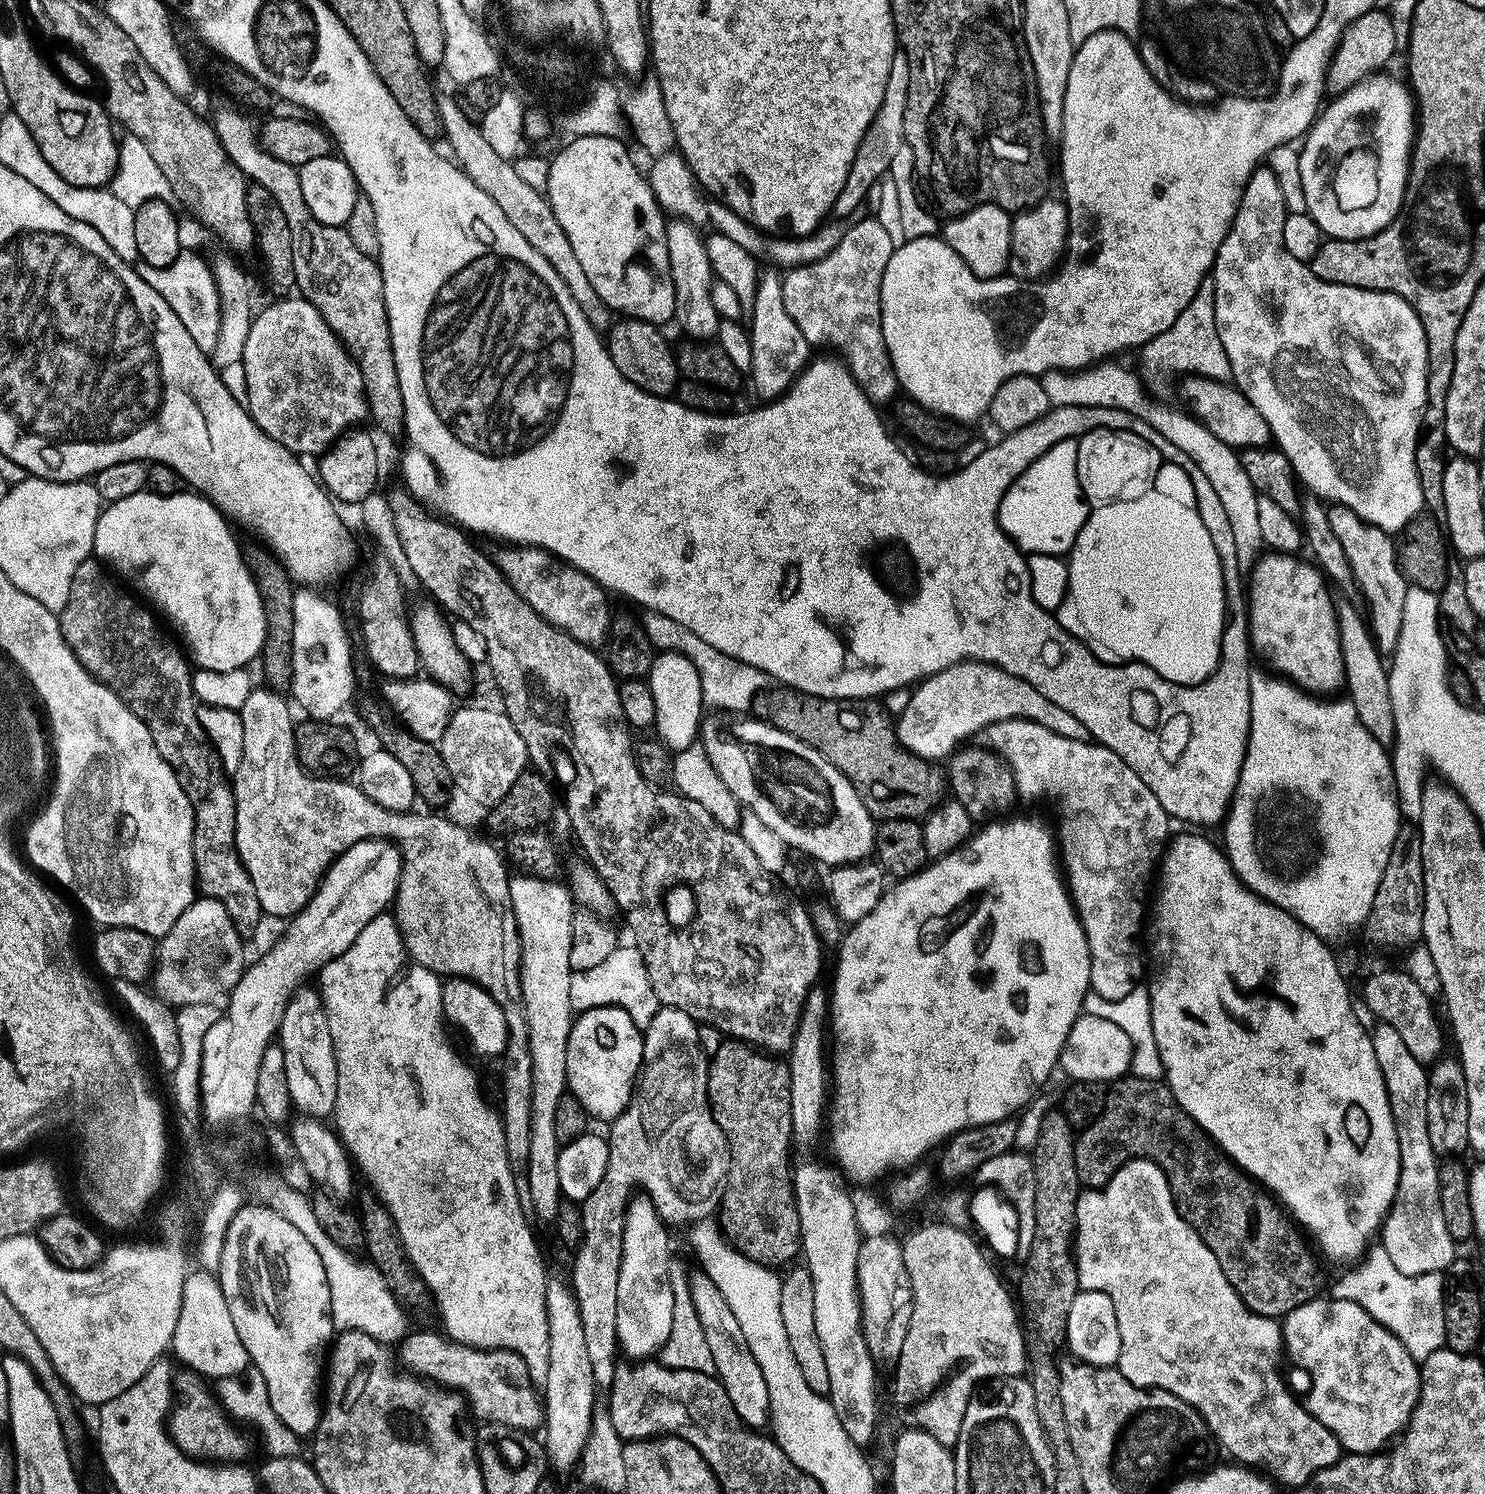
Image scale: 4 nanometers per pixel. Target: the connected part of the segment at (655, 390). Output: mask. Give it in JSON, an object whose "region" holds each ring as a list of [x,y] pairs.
{"region":[[[624,318],[613,323],[606,343],[615,366],[624,378],[646,394],[668,398],[679,388],[682,374],[680,374],[679,366],[676,365],[676,356],[672,353],[667,338],[660,332],[663,331],[657,325]]]}

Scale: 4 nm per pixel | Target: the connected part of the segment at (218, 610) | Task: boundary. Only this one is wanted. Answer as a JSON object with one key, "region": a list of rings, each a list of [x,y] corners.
{"region":[[[151,490],[107,505],[101,511],[96,531],[95,559],[107,565],[113,573],[121,572],[130,583],[137,584],[172,619],[195,667],[206,672],[239,672],[247,669],[252,666],[248,664],[261,659],[266,642],[266,606],[262,606],[257,577],[252,576],[248,569],[232,531],[233,525],[224,513],[218,511],[212,501],[204,499],[203,495],[158,496]]]}

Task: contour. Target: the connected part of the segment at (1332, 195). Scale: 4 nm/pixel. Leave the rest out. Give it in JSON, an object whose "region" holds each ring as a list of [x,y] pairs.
{"region":[[[1388,74],[1370,76],[1358,86],[1354,86],[1349,92],[1341,92],[1335,97],[1332,105],[1321,111],[1317,121],[1312,126],[1300,148],[1300,165],[1302,166],[1302,190],[1306,190],[1306,202],[1308,203],[1308,215],[1318,222],[1318,226],[1324,232],[1325,237],[1333,240],[1371,240],[1379,232],[1386,231],[1396,220],[1400,209],[1404,206],[1404,196],[1408,192],[1408,172],[1412,169],[1412,150],[1418,135],[1418,109],[1412,94],[1411,87],[1403,79],[1395,80]]]}

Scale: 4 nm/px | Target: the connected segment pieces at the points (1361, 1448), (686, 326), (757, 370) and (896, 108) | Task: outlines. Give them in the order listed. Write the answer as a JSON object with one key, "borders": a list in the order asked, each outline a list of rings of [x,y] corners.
{"borders":[[[[1324,1299],[1311,1300],[1283,1317],[1282,1348],[1312,1379],[1306,1407],[1310,1415],[1333,1432],[1337,1445],[1353,1456],[1383,1453],[1393,1441],[1404,1435],[1405,1428],[1420,1405],[1421,1365],[1411,1357],[1402,1341],[1386,1326],[1380,1325],[1362,1306],[1352,1300]]],[[[672,222],[668,225],[668,245],[670,246],[670,270],[674,278],[676,295],[675,323],[692,340],[712,342],[717,339],[722,321],[718,310],[714,310],[711,297],[714,273],[708,257],[708,246],[701,229],[692,224]]],[[[762,286],[756,295],[754,306],[750,309],[750,316],[752,316],[750,335],[753,346],[753,354],[750,357],[752,363],[750,384],[756,387],[761,401],[779,400],[788,393],[792,383],[804,373],[813,359],[813,345],[806,342],[806,334],[802,334],[802,330],[798,330],[798,324],[790,318],[790,314],[786,314],[786,304],[780,286],[774,288]]],[[[903,50],[897,51],[894,58],[894,70],[890,70],[890,82],[886,85],[886,98],[882,98],[882,108],[878,116],[866,130],[866,138],[862,138],[862,146],[858,146],[858,158],[854,158],[854,166],[850,176],[846,178],[843,199],[862,200],[872,192],[872,187],[880,179],[887,177],[894,166],[894,157],[902,150],[906,134],[906,104],[910,102],[910,62]]]]}

